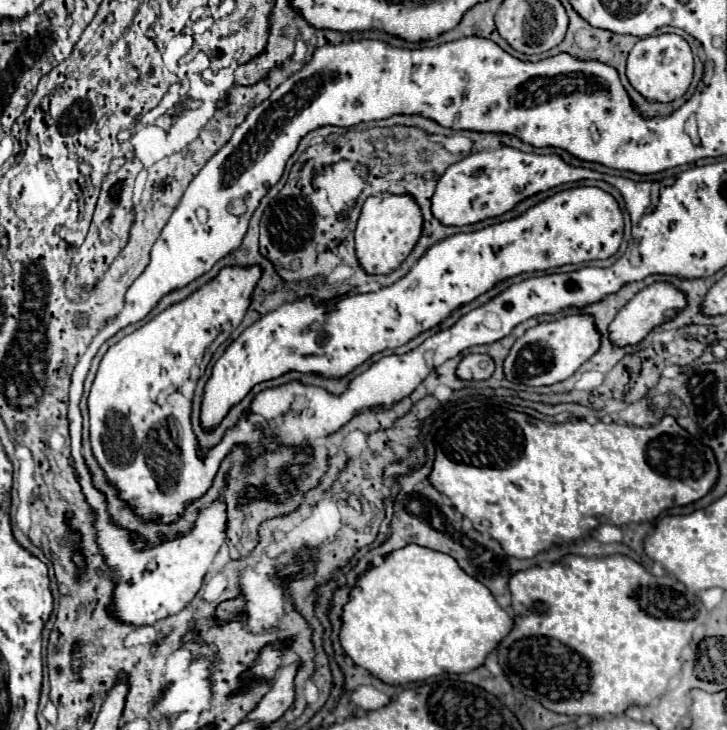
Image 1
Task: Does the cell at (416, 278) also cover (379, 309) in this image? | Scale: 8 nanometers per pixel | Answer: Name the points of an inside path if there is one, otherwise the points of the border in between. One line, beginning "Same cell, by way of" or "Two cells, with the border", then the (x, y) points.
Same cell, by way of (379, 307)

